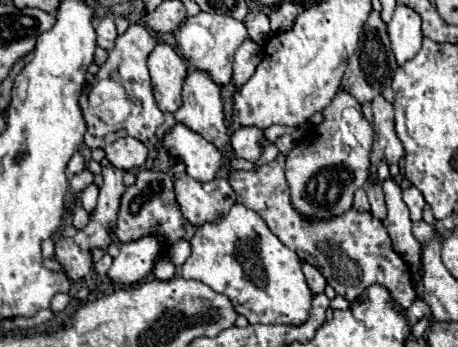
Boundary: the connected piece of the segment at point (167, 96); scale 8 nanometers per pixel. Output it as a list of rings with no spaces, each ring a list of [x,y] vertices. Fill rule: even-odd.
[[[158,43],[148,57],[154,97],[162,111],[174,113],[182,107],[182,85],[188,75],[186,61],[166,43]]]

